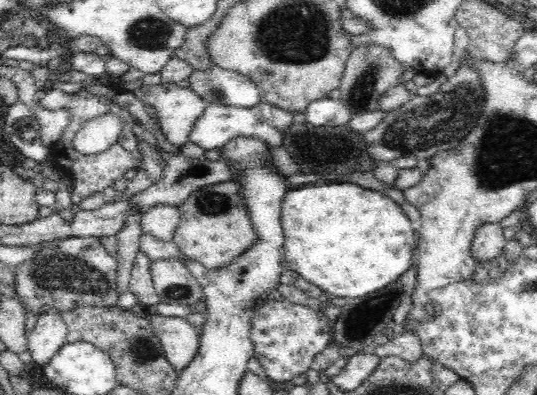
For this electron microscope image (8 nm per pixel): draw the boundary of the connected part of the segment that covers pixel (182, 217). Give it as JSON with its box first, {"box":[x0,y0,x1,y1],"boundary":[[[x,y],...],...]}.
{"box":[172,181,258,270],"boundary":[[[236,181],[211,184],[195,190],[186,198],[179,208],[179,225],[172,241],[189,260],[203,264],[208,270],[224,268],[232,263],[234,258],[242,256],[248,248],[252,248],[258,242],[258,235],[254,231],[252,221],[246,207],[246,202],[241,194],[241,188]]]}

